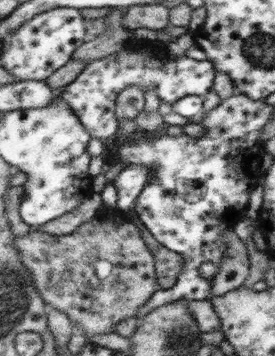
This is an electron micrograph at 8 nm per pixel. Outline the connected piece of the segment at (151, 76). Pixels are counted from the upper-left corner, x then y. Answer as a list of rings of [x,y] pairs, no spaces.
[[[133,36],[127,46],[105,58],[88,61],[87,66],[70,84],[66,84],[57,93],[59,97],[75,111],[81,124],[87,129],[91,138],[107,139],[119,132],[116,110],[117,95],[128,86],[138,86],[144,92],[148,88],[155,88],[160,102],[173,104],[184,96],[203,96],[213,88],[216,72],[209,60],[197,60],[189,57],[169,59],[167,48],[157,49],[148,55],[143,51],[133,51],[133,47],[156,46],[157,41],[140,41]]]

